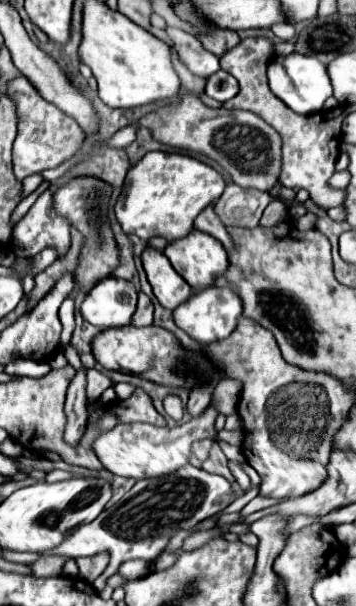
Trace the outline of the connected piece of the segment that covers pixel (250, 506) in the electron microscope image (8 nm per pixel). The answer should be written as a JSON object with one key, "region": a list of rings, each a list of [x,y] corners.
{"region":[[[255,497],[253,501],[249,501],[243,509],[241,509],[241,517],[245,515],[251,515],[251,513],[255,513],[255,511],[261,511],[261,509],[265,509],[265,507],[271,507],[271,505],[277,505],[279,501],[277,499],[265,499],[265,497]]]}

